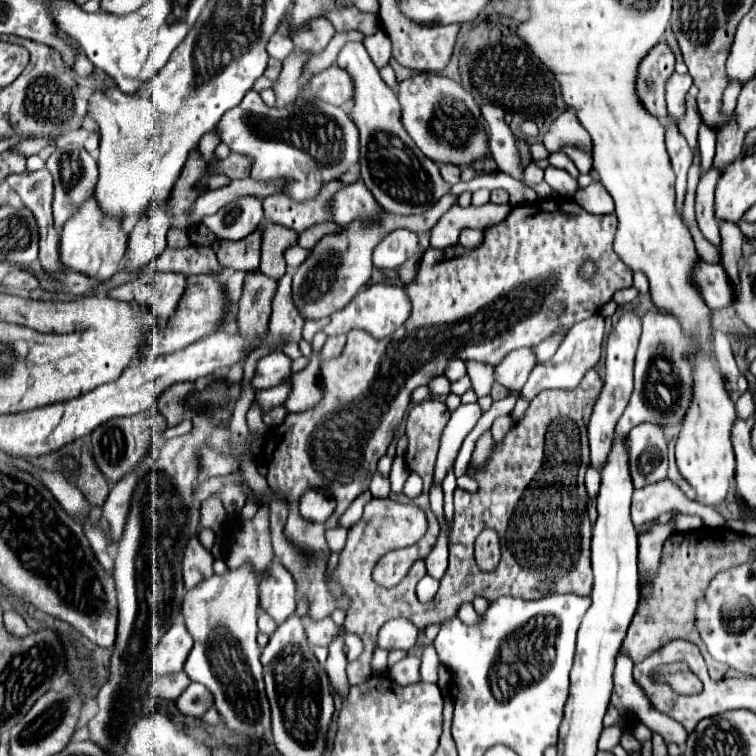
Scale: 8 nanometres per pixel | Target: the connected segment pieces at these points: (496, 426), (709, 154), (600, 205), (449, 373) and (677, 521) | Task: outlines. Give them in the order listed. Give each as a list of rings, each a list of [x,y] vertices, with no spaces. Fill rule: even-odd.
[[[510,415],[496,419],[490,428],[494,441],[501,443],[513,424],[514,422]]]
[[[704,121],[700,123],[700,131],[698,131],[698,149],[702,155],[702,173],[704,173],[708,165],[712,165],[714,149],[716,149],[716,131],[710,129]]]
[[[590,183],[586,189],[578,191],[572,197],[578,205],[586,207],[594,215],[602,213],[614,213],[614,201],[610,199],[610,193],[600,183]]]
[[[450,359],[450,361],[446,363],[444,373],[446,373],[446,377],[448,377],[450,381],[458,381],[460,377],[466,375],[466,365],[464,365],[462,359]]]
[[[664,513],[658,521],[660,523],[674,521],[674,531],[694,531],[694,529],[700,529],[704,525],[704,521],[700,517],[682,515],[682,513]]]

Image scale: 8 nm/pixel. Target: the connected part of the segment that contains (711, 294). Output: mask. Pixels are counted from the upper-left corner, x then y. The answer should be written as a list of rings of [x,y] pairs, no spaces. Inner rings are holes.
[[[698,261],[694,283],[702,291],[704,301],[710,309],[726,309],[734,305],[734,287],[730,285],[730,279],[720,265]]]

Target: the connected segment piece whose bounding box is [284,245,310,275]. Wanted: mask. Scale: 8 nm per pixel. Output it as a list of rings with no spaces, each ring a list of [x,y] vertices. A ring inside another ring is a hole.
[[[294,245],[294,247],[290,247],[290,249],[286,249],[286,263],[288,263],[288,273],[290,275],[294,275],[294,271],[304,263],[304,259],[310,255],[310,249],[302,249],[302,247],[298,247],[298,245]]]

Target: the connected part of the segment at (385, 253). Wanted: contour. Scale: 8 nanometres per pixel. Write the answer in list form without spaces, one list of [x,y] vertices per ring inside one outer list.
[[[394,229],[376,245],[372,261],[378,269],[396,269],[418,251],[420,245],[418,245],[418,235],[414,231]]]

